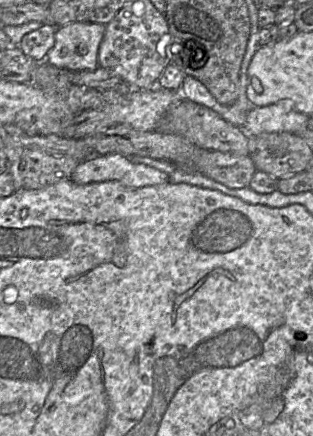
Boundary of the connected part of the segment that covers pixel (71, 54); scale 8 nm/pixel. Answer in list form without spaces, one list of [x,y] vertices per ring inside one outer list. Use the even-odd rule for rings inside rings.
[[[73,22],[69,23],[67,25],[61,26],[59,28],[56,28],[55,34],[54,34],[54,44],[53,46],[49,49],[45,56],[44,61],[38,61],[38,62],[47,62],[48,64],[55,66],[60,69],[68,69],[70,71],[94,71],[98,67],[98,50],[99,50],[99,45],[102,41],[103,35],[105,32],[105,25],[103,24],[98,24],[98,23],[92,23],[92,22]]]

